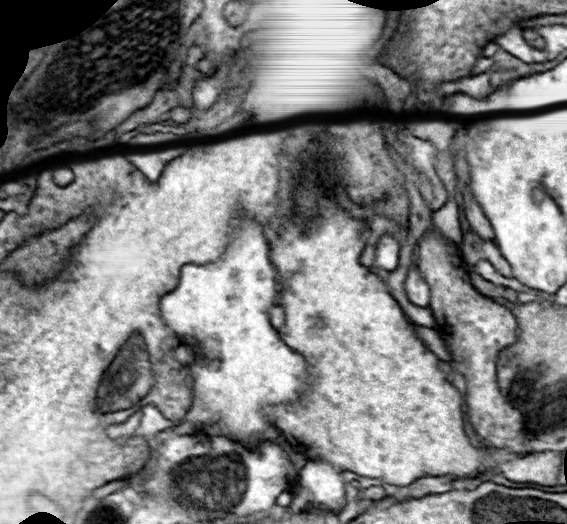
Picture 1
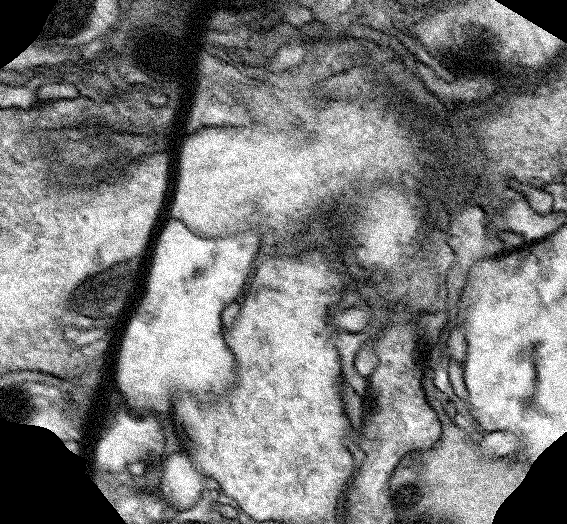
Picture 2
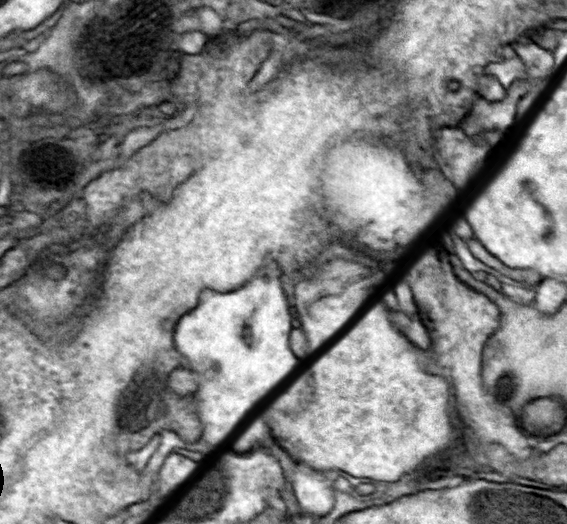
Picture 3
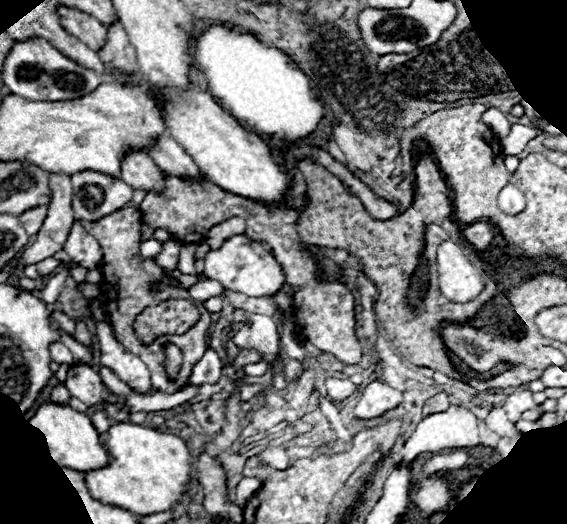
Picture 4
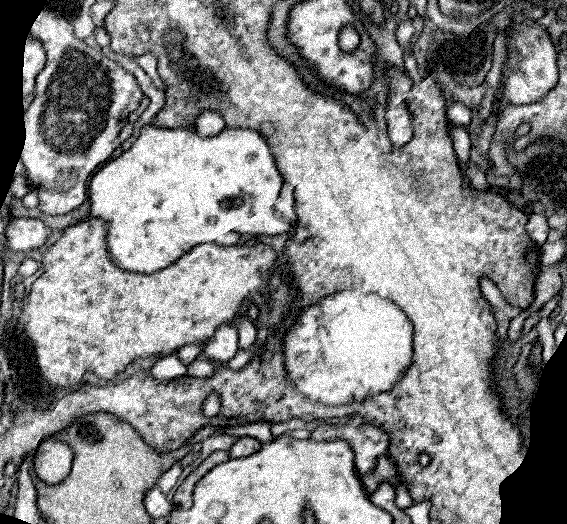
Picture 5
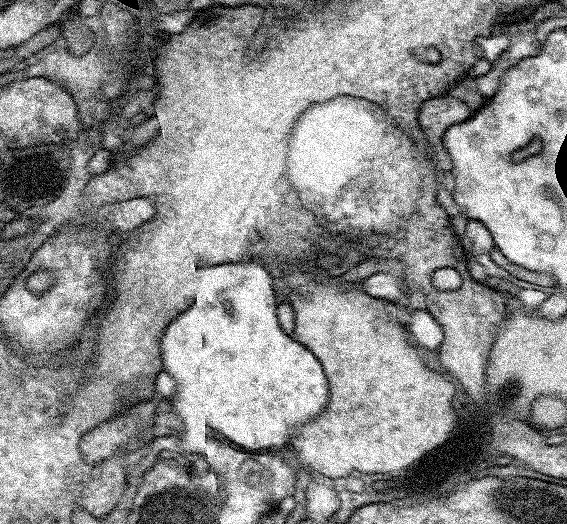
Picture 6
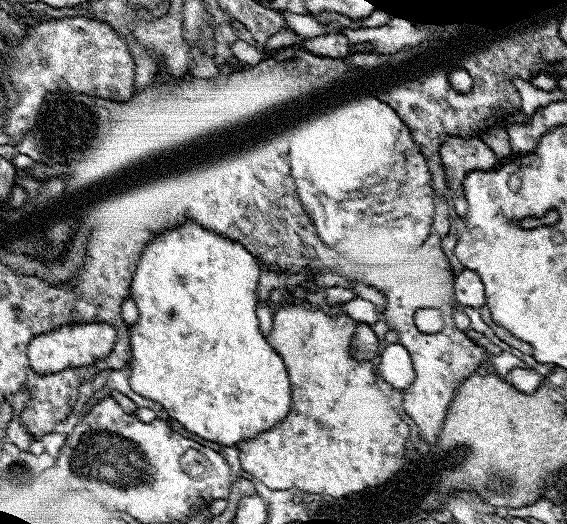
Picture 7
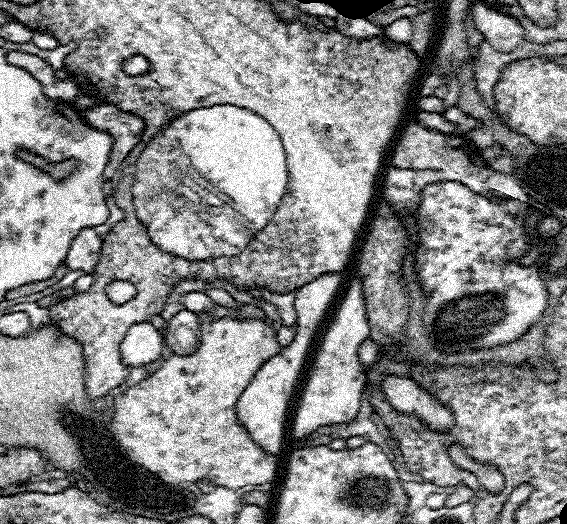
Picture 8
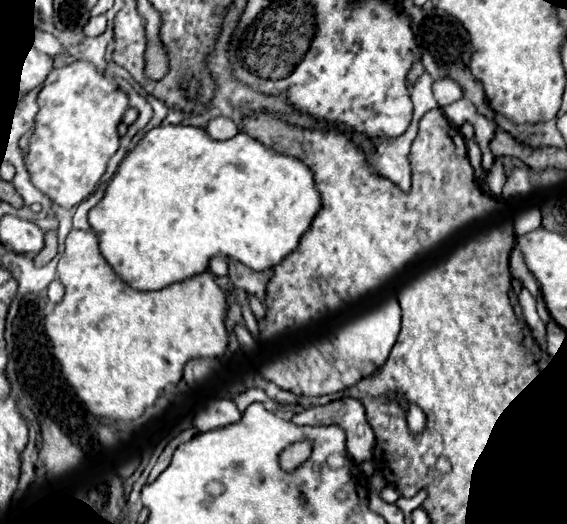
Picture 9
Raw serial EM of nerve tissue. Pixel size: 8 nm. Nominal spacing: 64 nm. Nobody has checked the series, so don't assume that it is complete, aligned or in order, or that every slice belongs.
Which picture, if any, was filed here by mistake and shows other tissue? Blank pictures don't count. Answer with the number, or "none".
4

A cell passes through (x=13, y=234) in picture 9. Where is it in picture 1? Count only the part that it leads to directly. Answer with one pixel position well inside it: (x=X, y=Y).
(x=326, y=481)

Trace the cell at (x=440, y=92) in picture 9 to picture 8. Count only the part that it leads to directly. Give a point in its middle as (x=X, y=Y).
(x=504, y=164)

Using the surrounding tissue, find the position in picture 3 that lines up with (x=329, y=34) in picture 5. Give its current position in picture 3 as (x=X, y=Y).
(x=54, y=293)

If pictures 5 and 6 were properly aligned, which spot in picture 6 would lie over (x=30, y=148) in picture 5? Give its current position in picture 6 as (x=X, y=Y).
(x=239, y=518)

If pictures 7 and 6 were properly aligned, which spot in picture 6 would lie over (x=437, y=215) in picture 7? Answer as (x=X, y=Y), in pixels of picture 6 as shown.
(x=427, y=175)

